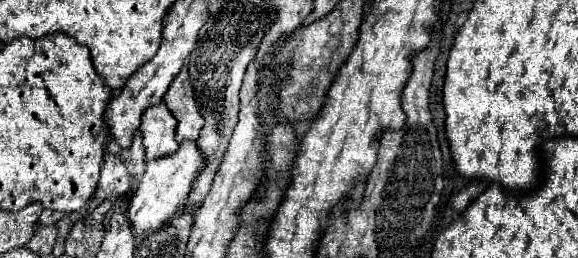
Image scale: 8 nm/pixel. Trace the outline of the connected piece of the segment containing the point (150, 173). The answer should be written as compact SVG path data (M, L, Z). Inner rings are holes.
M181 145L177 153L161 161L147 163L147 171L141 177L139 187L129 197L129 207L125 211L125 217L129 219L135 237L147 237L169 221L169 217L177 211L177 205L185 201L189 193L189 185L193 183L193 177L197 177L201 165L203 161L201 161L201 151L197 145Z

